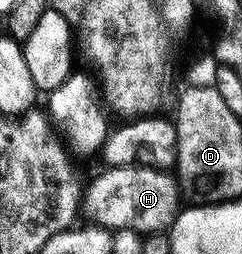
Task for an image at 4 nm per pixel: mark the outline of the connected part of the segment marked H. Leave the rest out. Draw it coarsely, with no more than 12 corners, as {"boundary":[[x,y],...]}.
{"boundary":[[108,167],[86,215],[109,229],[164,233],[181,214],[167,170]]}

